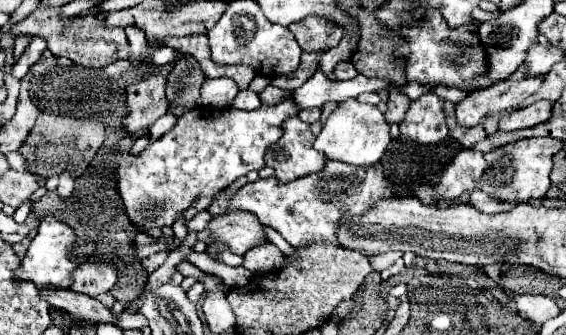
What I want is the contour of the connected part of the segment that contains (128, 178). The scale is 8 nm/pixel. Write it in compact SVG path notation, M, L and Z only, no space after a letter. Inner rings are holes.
M292 97L274 107L262 105L254 111L216 111L200 107L178 117L176 127L158 141L152 141L138 157L129 155L132 137L118 141L113 148L122 158L114 175L126 217L144 231L172 227L178 215L190 221L196 213L206 211L218 193L230 187L238 177L264 167L264 153L282 137L282 123L290 115L298 115Z

